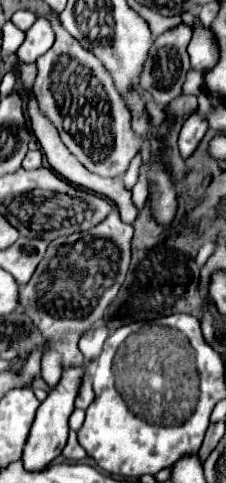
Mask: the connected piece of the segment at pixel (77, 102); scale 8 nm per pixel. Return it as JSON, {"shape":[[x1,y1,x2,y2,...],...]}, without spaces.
{"shape":[[49,17,49,23,53,25,57,39,53,47,35,61,37,77,33,83,33,93,41,105,41,113,49,117,65,147,89,171,101,177,121,177,141,145,137,135,131,131,131,113,121,101,101,61,77,45,77,41,65,33,57,17]]}

